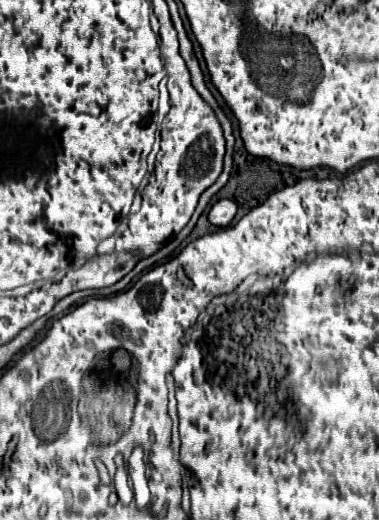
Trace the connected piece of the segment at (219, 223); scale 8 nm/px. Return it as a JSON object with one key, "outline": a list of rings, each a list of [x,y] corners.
{"outline":[[[218,199],[212,209],[210,209],[210,215],[208,215],[208,221],[216,227],[228,227],[230,221],[234,219],[236,215],[236,203],[232,199]]]}

